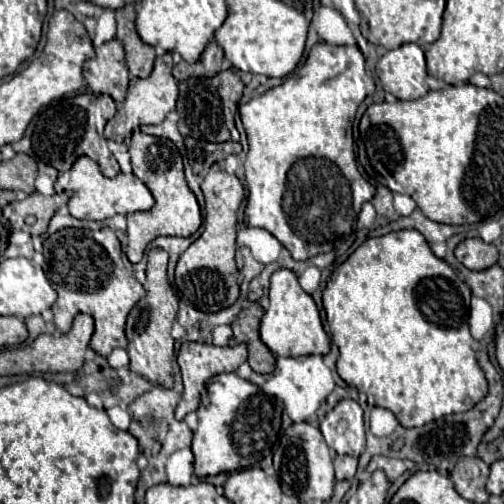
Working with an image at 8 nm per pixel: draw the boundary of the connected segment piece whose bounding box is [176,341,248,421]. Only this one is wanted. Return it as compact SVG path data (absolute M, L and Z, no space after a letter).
M184 341L180 351L178 351L178 365L182 371L182 379L184 379L184 393L182 393L182 401L176 407L176 419L182 421L186 413L196 411L200 405L200 387L206 385L206 381L218 373L228 373L228 371L236 371L248 357L248 349L244 343L236 345L236 347L216 347L216 345L208 345L208 343L192 343L192 341Z

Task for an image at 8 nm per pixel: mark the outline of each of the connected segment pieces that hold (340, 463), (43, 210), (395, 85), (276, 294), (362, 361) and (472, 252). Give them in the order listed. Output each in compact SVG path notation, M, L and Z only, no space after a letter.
M344 455L344 457L336 457L334 459L334 469L336 469L336 479L342 481L342 479L352 479L354 473L356 473L356 467L358 467L358 459L350 457L350 455Z
M34 191L24 201L10 203L4 211L14 229L22 229L30 235L42 235L46 233L50 219L58 211L58 203L54 201L54 197L44 197Z
M406 43L388 51L376 65L376 75L384 91L396 99L418 99L428 93L426 87L426 60L424 51L416 43Z
M278 269L270 277L270 307L260 323L260 337L276 357L328 355L330 339L322 327L314 299L302 291L298 277L288 269Z
M402 229L396 233L388 233L382 237L370 237L366 239L342 265L338 265L332 275L328 277L328 283L324 287L324 309L326 309L326 321L332 333L332 341L338 345L340 349L340 357L338 357L338 375L352 387L356 387L358 391L366 393L368 403L374 407L384 407L388 411L392 411L398 419L398 423L402 427L422 427L434 419L440 419L444 415L450 413L462 413L468 411L470 407L474 407L474 403L478 403L486 393L488 393L488 385L486 385L486 377L476 361L476 355L472 351L472 335L468 329L468 305L470 305L470 287L458 279L458 275L454 273L454 269L444 261L438 259L426 239L414 231L414 229Z
M464 239L456 247L456 259L468 269L488 269L498 261L498 251L494 245L482 239Z

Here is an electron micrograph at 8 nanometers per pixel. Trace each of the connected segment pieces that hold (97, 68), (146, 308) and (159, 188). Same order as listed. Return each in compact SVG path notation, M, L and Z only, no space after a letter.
M112 39L96 49L96 57L84 63L84 79L92 95L110 95L116 103L122 103L128 89L128 67L124 59L124 47L118 39Z
M153 248L148 251L148 267L146 267L146 295L132 307L126 319L126 337L128 337L128 355L130 355L130 371L158 383L166 389L172 387L172 362L175 357L175 339L170 335L172 323L176 319L179 299L166 275L168 253Z
M136 131L132 135L128 153L132 157L134 175L150 189L150 193L156 199L156 205L150 211L128 215L126 257L130 259L130 263L138 263L144 255L146 245L150 241L154 241L156 237L160 237L160 235L176 235L176 237L194 235L200 229L202 215L200 215L200 207L198 207L194 193L186 185L182 157L170 139L160 139L160 137L152 137L152 135L146 135L142 131Z

